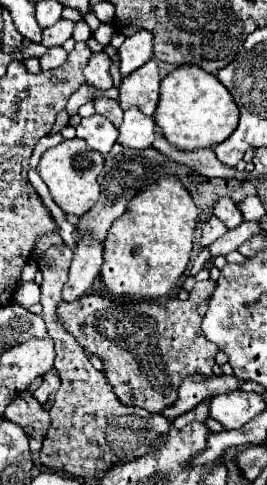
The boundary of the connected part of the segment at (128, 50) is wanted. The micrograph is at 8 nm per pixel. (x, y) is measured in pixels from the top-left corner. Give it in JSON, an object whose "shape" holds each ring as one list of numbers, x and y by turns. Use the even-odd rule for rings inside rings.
{"shape":[[143,29,127,37,125,43,119,47,119,57,121,57,119,71,123,77,127,77,153,57,153,33]]}

